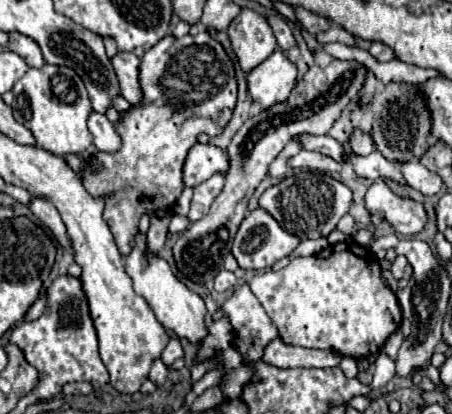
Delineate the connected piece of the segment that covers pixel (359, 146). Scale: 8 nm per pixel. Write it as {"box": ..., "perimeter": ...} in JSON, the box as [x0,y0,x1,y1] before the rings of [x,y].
{"box":[349,130,375,156],"perimeter":[[[355,130],[355,132],[353,132],[349,144],[351,144],[353,152],[359,154],[359,156],[369,156],[369,154],[375,150],[375,146],[371,144],[371,138],[369,138],[365,132],[361,132],[361,130]]]}

